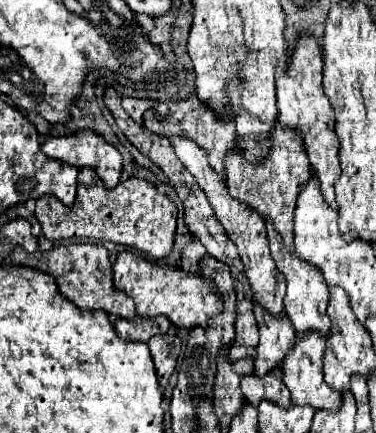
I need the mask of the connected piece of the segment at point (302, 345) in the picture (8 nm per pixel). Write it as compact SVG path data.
M297 337L295 349L283 361L283 383L291 393L293 405L311 405L315 411L337 411L343 397L323 381L323 337Z

